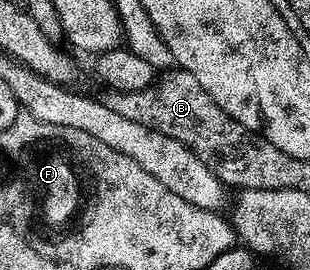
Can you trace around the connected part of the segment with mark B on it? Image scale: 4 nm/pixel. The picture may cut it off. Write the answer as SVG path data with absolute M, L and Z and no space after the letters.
M171 68L142 90L106 90L101 95L100 101L108 108L112 108L112 112L120 112L120 116L124 116L127 120L136 120L136 124L144 124L164 136L172 136L172 140L180 140L180 144L188 147L193 154L200 155L212 173L227 187L238 190L290 190L290 174L286 174L286 170L262 170L262 162L250 162L250 158L254 158L254 146L258 146L258 150L266 150L269 140L265 138L262 142L258 142L261 134L250 138L252 132L229 118L211 100L208 92L204 92L204 88L196 84L196 76L192 76L192 72Z

